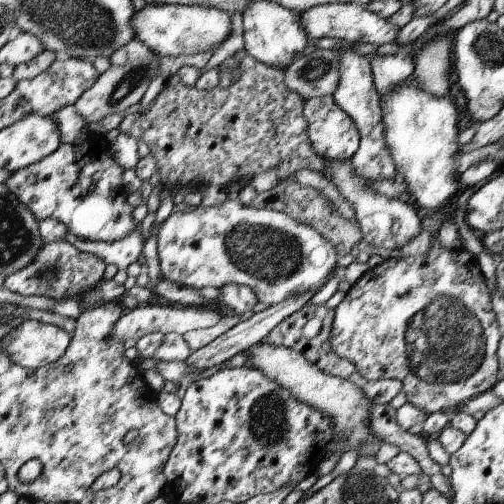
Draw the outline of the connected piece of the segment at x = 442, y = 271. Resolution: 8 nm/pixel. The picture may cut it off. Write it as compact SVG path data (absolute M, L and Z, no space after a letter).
M437 232L431 236L435 240L425 254L401 260L389 258L367 270L337 304L329 332L331 350L341 360L351 362L357 374L369 382L399 380L403 384L401 392L407 396L407 404L417 406L427 416L449 406L459 408L469 398L477 398L499 382L497 348L503 336L491 306L491 292L485 288L477 258L463 248L445 250L437 240Z

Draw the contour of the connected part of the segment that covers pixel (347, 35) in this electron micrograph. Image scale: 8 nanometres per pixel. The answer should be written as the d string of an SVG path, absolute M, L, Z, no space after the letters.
M325 4L325 6L313 6L299 14L299 26L305 32L305 36L311 38L339 38L345 42L369 42L369 44L391 44L395 42L399 28L389 24L385 18L373 14L371 10L363 8L361 4Z

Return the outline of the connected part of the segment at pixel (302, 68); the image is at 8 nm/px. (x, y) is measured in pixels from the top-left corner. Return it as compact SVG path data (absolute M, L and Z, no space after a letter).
M315 50L297 58L285 68L283 82L305 102L311 98L333 96L339 84L339 52Z

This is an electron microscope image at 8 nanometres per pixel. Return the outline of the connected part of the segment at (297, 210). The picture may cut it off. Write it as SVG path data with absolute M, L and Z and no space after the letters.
M287 178L283 182L277 182L277 186L273 186L273 190L269 192L263 192L263 194L257 194L251 204L251 208L257 208L257 210L273 210L273 212L281 212L281 214L287 214L291 216L293 220L297 220L299 224L305 224L305 226L311 226L315 228L337 252L337 258L345 256L353 246L359 244L359 240L363 238L361 236L361 230L359 230L359 224L357 222L347 222L343 220L333 204L323 198L323 194L315 188L309 188L309 186L299 186L295 182L295 178Z

